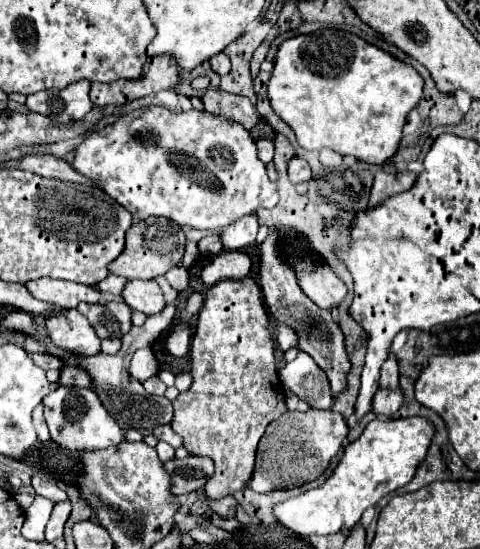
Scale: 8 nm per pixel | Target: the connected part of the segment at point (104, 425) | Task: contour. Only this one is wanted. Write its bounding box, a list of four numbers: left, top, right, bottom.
[42,385,124,451]

